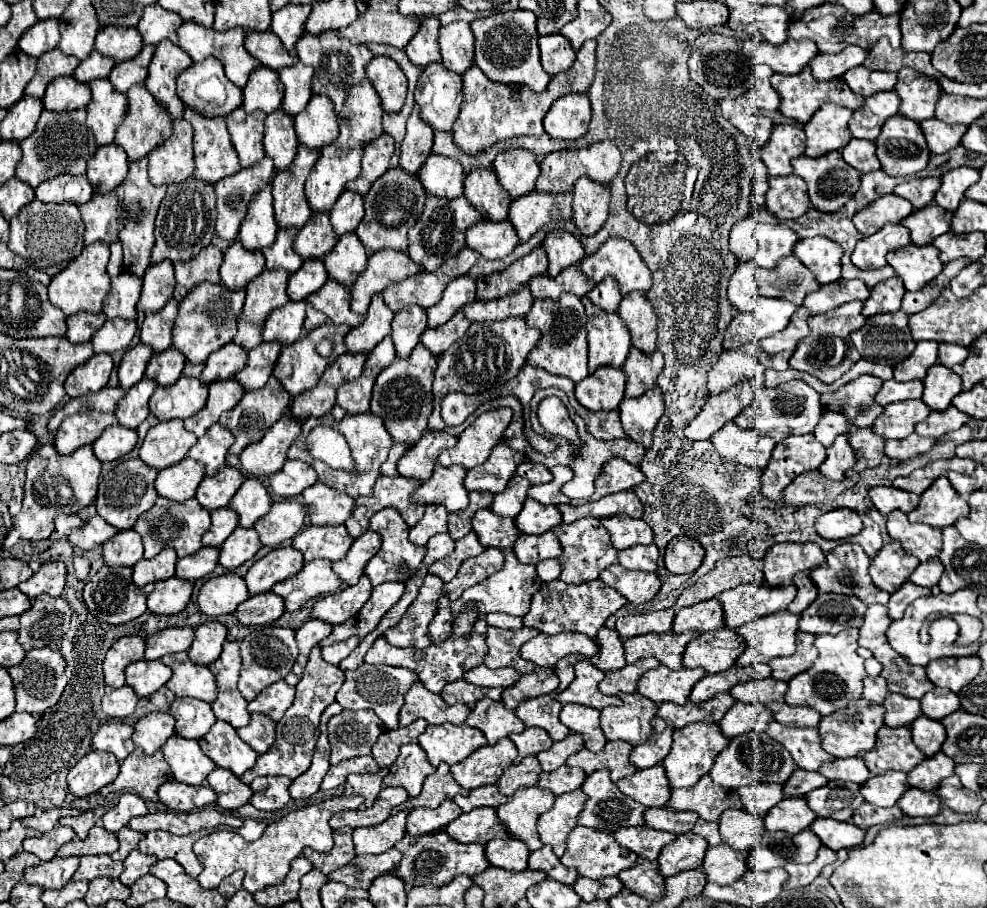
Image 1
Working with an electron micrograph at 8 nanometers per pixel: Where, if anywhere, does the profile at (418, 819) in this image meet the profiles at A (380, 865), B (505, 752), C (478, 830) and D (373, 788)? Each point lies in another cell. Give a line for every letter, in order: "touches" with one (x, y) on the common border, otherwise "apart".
A: apart
B: apart
C: touches (452, 819)
D: apart

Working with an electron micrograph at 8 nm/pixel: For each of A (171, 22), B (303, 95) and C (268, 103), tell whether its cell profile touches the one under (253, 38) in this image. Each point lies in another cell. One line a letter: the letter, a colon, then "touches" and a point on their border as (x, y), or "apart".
A: apart
B: touches (287, 65)
C: touches (269, 67)

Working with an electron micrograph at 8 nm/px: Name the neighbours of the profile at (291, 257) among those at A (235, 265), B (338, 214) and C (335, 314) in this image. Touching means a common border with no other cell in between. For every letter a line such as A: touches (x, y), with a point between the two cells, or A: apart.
A: touches (264, 259)
B: apart
C: apart

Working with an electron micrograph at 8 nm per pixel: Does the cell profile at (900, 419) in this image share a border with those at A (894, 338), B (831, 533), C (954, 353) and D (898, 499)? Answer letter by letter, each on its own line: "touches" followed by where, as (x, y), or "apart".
A: apart
B: apart
C: apart
D: apart

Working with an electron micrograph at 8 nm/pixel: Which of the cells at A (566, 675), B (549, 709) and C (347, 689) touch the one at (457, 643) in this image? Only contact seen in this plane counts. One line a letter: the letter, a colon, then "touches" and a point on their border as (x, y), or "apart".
A: apart
B: apart
C: touches (394, 666)

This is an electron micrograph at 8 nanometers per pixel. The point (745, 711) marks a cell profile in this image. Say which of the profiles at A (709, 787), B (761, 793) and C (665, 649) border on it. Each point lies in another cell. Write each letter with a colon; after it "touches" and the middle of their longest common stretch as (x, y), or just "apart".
A: apart
B: apart
C: apart

